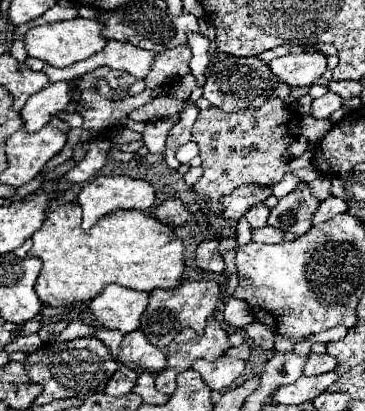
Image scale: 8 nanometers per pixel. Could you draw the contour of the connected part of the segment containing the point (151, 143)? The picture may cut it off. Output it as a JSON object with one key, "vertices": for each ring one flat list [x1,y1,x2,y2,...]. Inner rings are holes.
{"vertices":[[179,114,163,116,145,124,143,142,149,148,149,152,165,152,165,140,169,130,175,126,175,122,179,122]]}

